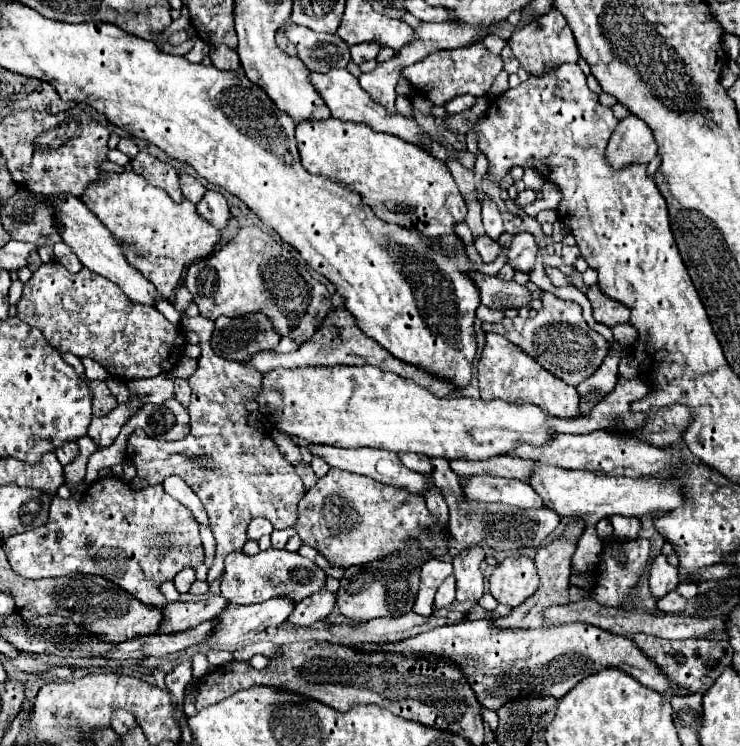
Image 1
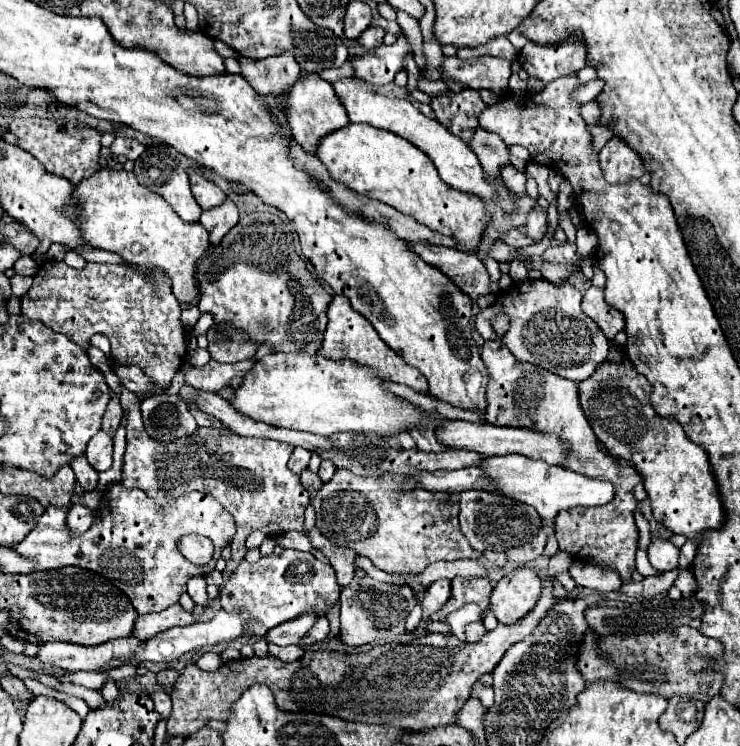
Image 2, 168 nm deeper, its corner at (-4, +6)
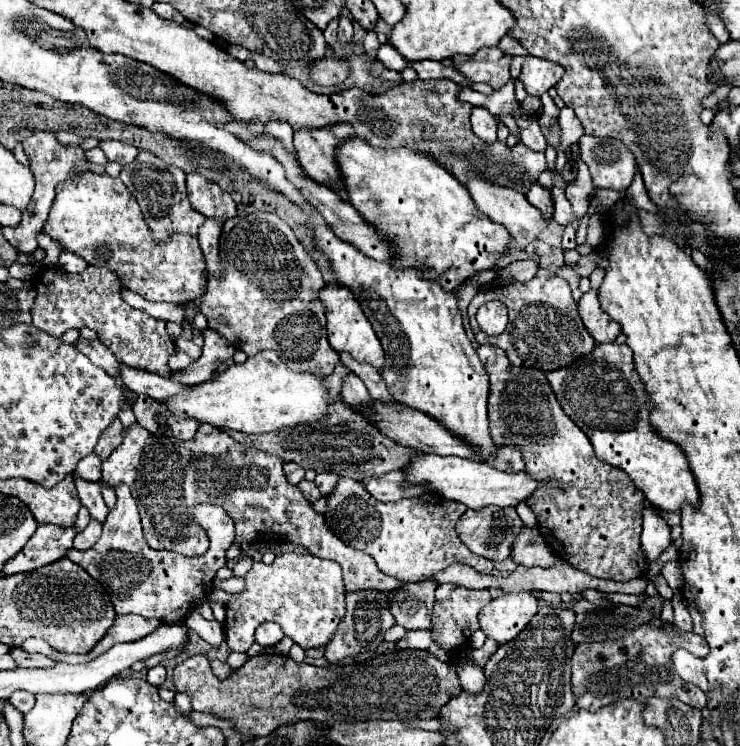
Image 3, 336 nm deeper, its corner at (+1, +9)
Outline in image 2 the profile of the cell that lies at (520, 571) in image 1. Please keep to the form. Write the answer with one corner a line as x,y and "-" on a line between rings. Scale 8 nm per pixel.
520,566
508,572
492,590
490,604
502,624
510,624
526,616
540,598
542,580
536,570

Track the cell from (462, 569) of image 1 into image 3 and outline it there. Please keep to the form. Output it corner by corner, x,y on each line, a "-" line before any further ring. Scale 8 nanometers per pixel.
453,583
439,585
435,593
435,607
433,607
433,629
431,631
409,631
401,641
395,643
395,647
429,651
437,659
449,661
451,657
457,657
459,651
469,645
467,641
471,633
479,629
477,615
489,601
491,601
491,593
487,589
465,589

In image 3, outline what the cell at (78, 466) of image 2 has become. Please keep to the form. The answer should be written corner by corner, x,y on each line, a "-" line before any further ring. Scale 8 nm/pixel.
75,477
75,485
77,485
77,491
79,491
81,503
89,509
89,515
91,515
95,521
103,523
105,517
107,517
107,513
109,513
109,509
107,509
107,505
105,505
103,497
101,497
101,487
99,487
99,483
85,483
83,479
77,479
77,477

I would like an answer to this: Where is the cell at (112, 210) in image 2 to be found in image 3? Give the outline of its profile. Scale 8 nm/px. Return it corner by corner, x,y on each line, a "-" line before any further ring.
87,171
73,181
59,183
43,233
57,239
63,251
79,255
89,265
109,267
125,283
123,287
147,301
187,305
207,291
205,261
197,237
173,235
169,243
153,243
137,201
119,177

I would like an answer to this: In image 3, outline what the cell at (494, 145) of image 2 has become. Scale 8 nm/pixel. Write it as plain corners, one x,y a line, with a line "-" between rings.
473,107
471,125
473,125
475,135
479,139
483,139
485,143
495,143
497,141
497,121
485,107

